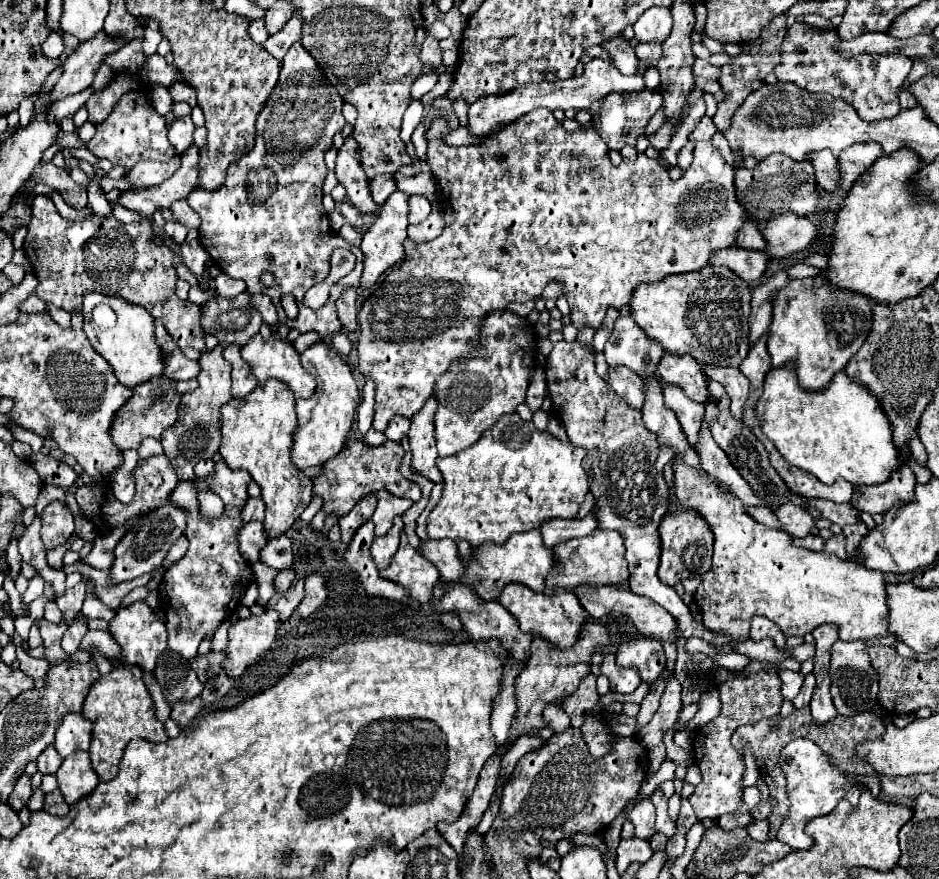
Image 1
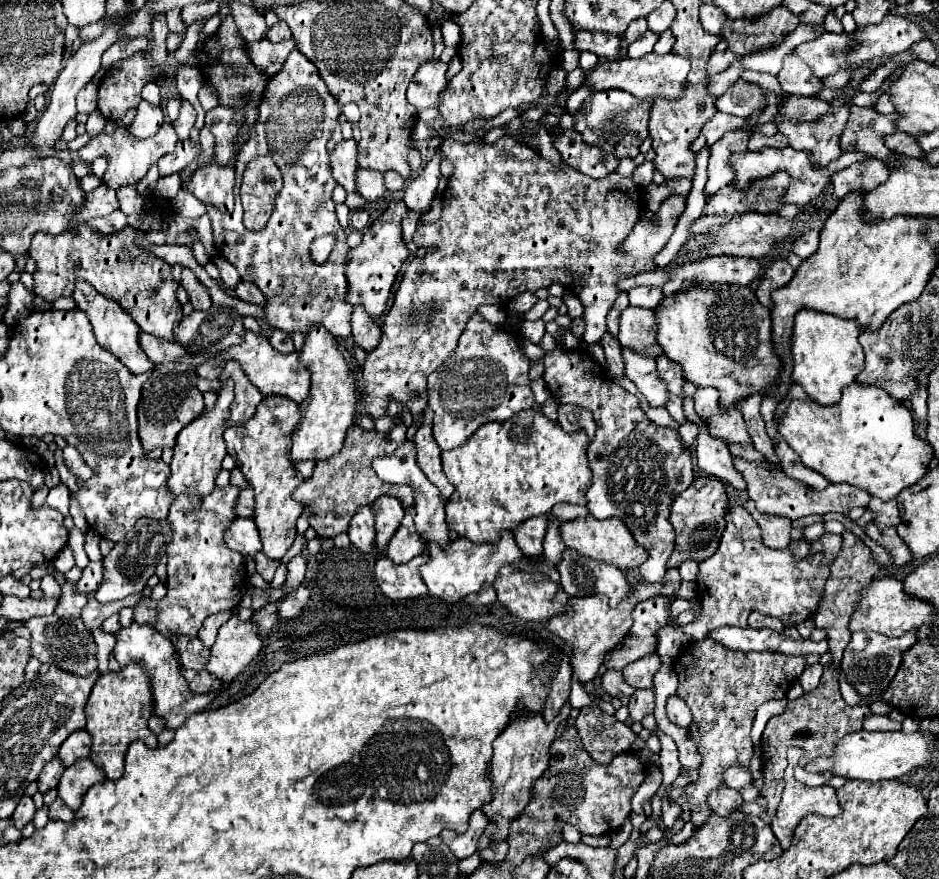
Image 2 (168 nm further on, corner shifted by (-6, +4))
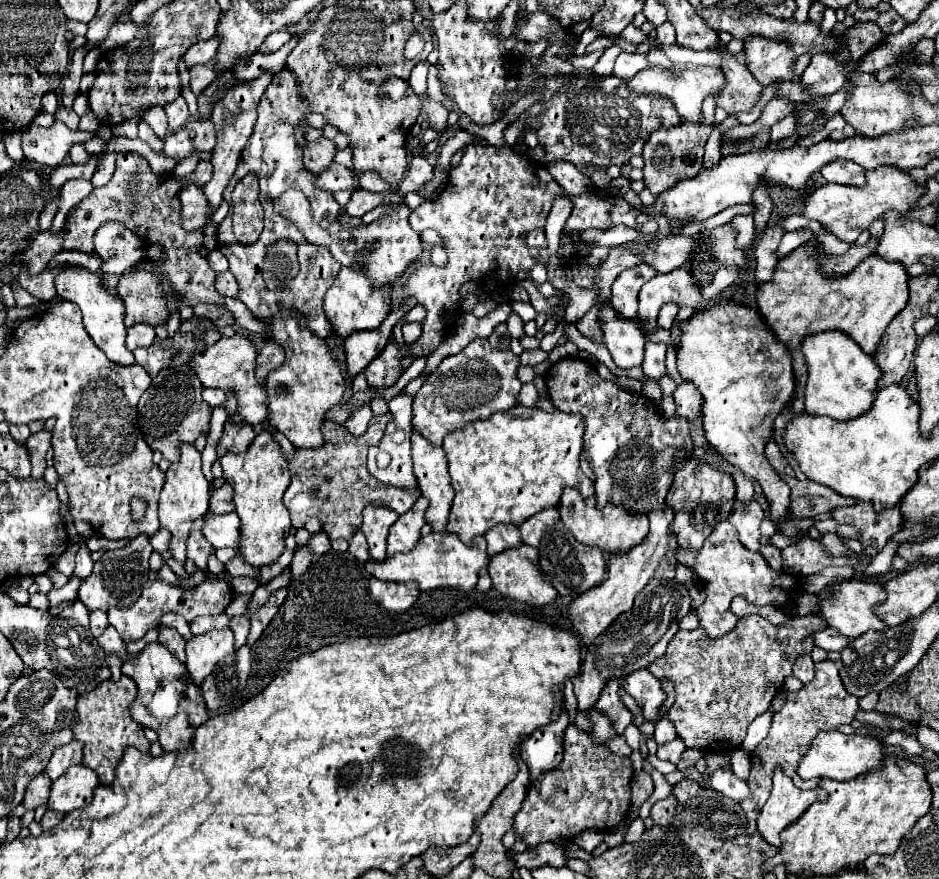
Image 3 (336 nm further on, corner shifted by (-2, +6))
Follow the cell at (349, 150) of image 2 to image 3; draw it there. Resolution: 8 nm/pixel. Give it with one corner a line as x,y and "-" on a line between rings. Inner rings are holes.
319,139
319,141
307,141
307,151
305,151
305,167
313,173
323,173
335,159
337,147
331,139

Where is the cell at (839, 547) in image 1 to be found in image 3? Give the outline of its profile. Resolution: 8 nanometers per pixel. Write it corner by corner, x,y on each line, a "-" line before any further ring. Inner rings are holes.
809,535
801,537
797,545
791,545
781,551
783,555
783,571
799,577
807,577
811,573
819,573
825,567
839,565
837,559
829,557
821,543

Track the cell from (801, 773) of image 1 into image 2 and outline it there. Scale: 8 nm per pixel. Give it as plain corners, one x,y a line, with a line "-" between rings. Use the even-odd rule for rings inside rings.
791,747
791,749
787,751
787,761
789,761
789,765
787,765
787,769
785,769
785,789
783,789
783,797
781,797
777,815
775,815
773,821
771,821
771,829
773,829
773,833
775,833
775,837
779,839
779,843
781,843
783,849
787,849
787,847
791,845
791,835
793,835
795,827
799,825
799,821
801,821
805,815
809,815
809,813
819,813
819,815
825,815
825,817
837,817
837,815
841,813
841,807
839,807
839,803
837,803
835,789
825,787
825,785
821,785
821,787
807,787
807,785
795,781
793,769
795,769
795,765
799,763
799,759
801,759
799,747

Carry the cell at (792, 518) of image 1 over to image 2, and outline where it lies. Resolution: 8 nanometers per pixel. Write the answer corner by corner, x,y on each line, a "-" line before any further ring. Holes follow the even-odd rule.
753,501
743,503
743,507
751,513
751,517
759,523
761,533
763,533
763,545
771,549
785,549
789,545
789,533
791,533
791,521
787,517
777,517
777,515
767,515
759,513
755,509

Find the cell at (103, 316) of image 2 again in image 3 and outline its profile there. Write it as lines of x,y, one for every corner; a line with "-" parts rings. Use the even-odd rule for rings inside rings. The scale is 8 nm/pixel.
63,271
57,279
55,279
55,287
57,287
57,295
61,299
67,301
75,301
83,313
83,325
87,329
87,333
91,335
91,339
95,341
97,347
101,347
101,351
119,365
135,365
135,357
133,353
125,347
125,323
123,323
123,315
125,315
125,307
123,301
115,299
113,295
107,295
107,291
103,291
99,287
99,275
91,273
91,271

